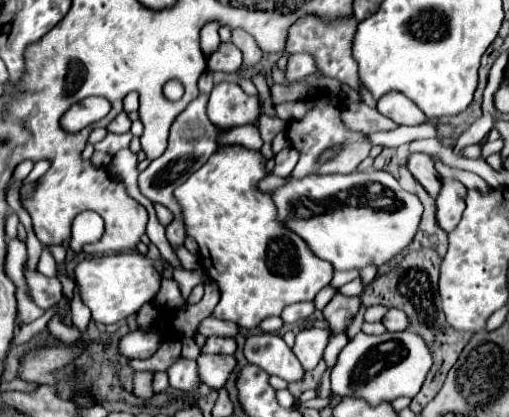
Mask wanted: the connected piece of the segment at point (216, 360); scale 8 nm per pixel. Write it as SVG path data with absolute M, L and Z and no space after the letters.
M200 353L196 363L198 363L200 383L204 383L212 389L222 389L230 371L236 365L236 359L230 355L204 355L204 353Z

